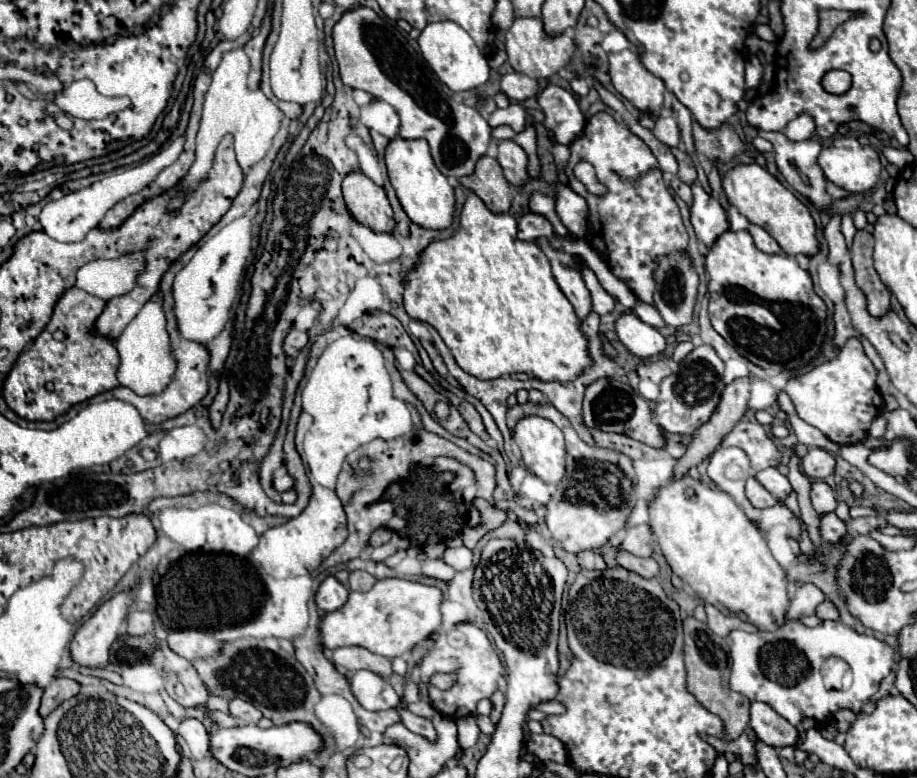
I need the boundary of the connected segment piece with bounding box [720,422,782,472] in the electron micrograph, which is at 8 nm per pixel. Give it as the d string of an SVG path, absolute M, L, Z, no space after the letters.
M740 422L736 424L736 428L724 436L720 446L738 446L742 448L750 462L752 462L752 470L764 470L768 466L778 466L782 454L778 452L778 448L774 446L774 440L766 434L766 430L756 422Z

